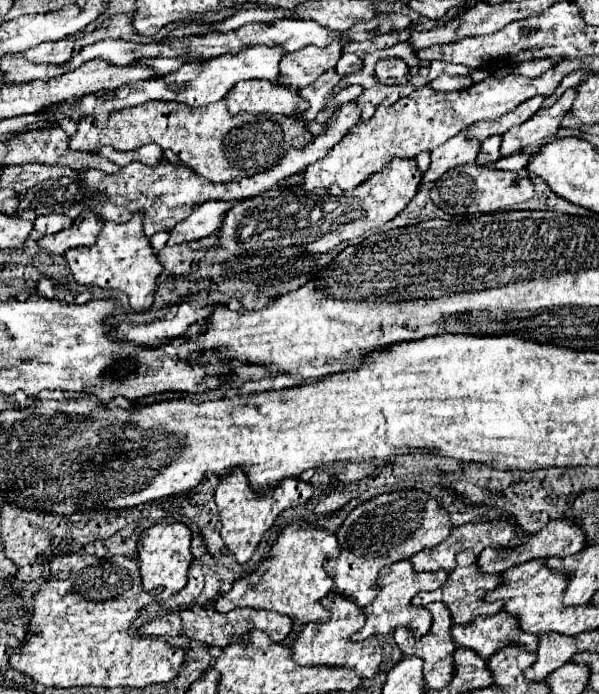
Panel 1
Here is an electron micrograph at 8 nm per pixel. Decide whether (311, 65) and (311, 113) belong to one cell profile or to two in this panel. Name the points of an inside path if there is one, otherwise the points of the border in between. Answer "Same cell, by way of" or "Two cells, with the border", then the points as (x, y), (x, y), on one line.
Two cells, with the border (298, 91), (309, 84), (313, 85), (313, 82), (323, 72), (335, 68)

